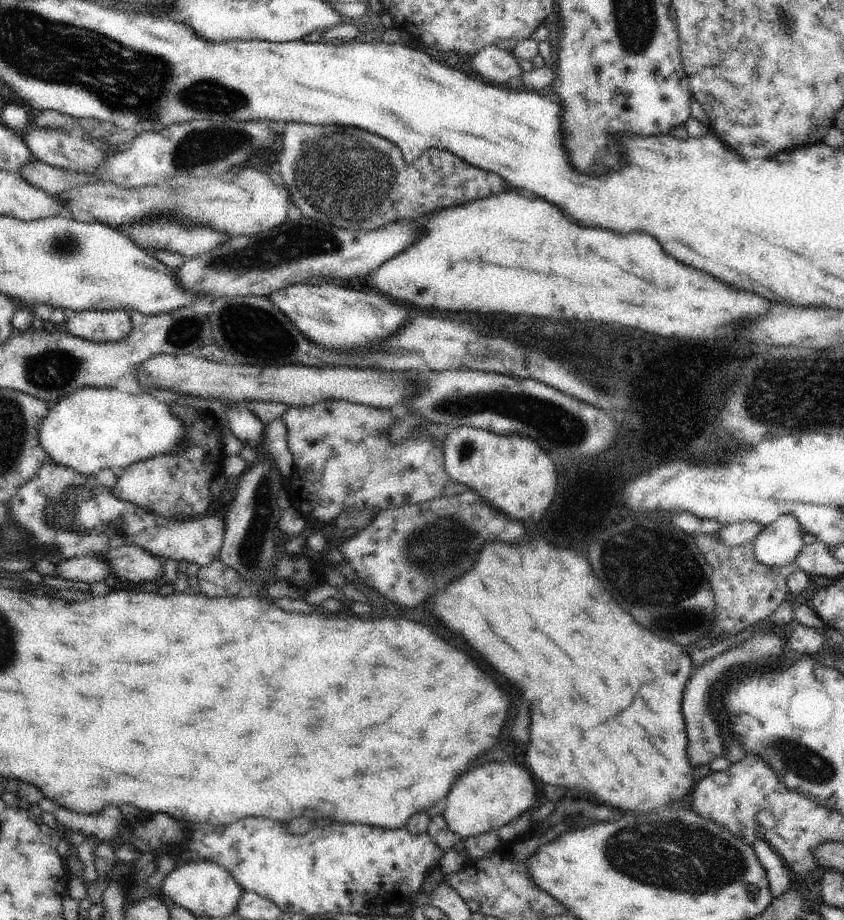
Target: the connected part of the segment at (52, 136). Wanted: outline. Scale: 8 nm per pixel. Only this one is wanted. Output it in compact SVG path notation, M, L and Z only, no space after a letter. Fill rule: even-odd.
M38 126L26 127L20 134L32 156L54 168L94 174L108 158L108 152L103 152L79 135Z

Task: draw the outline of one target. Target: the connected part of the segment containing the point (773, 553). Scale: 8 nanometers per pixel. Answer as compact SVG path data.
M782 515L754 538L754 556L771 567L794 566L798 552L805 545L804 535L796 516Z

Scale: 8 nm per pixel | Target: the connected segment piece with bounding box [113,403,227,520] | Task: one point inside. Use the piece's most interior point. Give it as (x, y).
(176, 486)

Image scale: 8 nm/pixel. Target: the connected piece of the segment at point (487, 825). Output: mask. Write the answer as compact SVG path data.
M492 762L492 764L476 766L464 776L460 776L450 790L446 804L442 803L450 830L464 840L491 830L498 831L505 824L528 813L534 807L536 798L534 780L524 768Z

